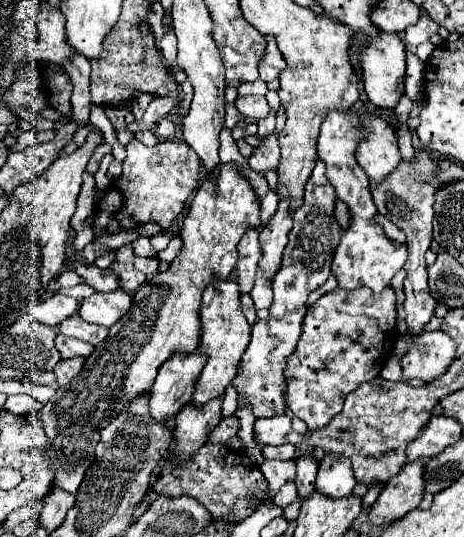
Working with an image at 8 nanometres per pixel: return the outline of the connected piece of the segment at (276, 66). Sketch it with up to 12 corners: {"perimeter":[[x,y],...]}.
{"perimeter":[[268,39],[268,53],[260,61],[264,83],[278,79],[286,69],[274,39]]}

